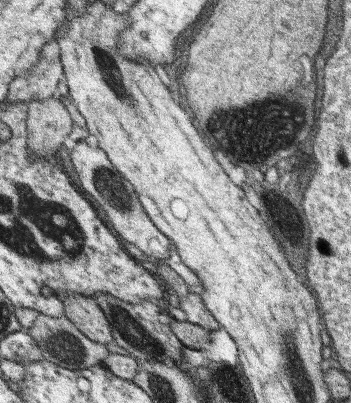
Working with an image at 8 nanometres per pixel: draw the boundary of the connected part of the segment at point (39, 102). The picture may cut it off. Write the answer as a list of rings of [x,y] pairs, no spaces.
[[[59,96],[50,99],[35,99],[29,103],[27,128],[33,155],[53,159],[64,139],[72,133],[72,117]]]

